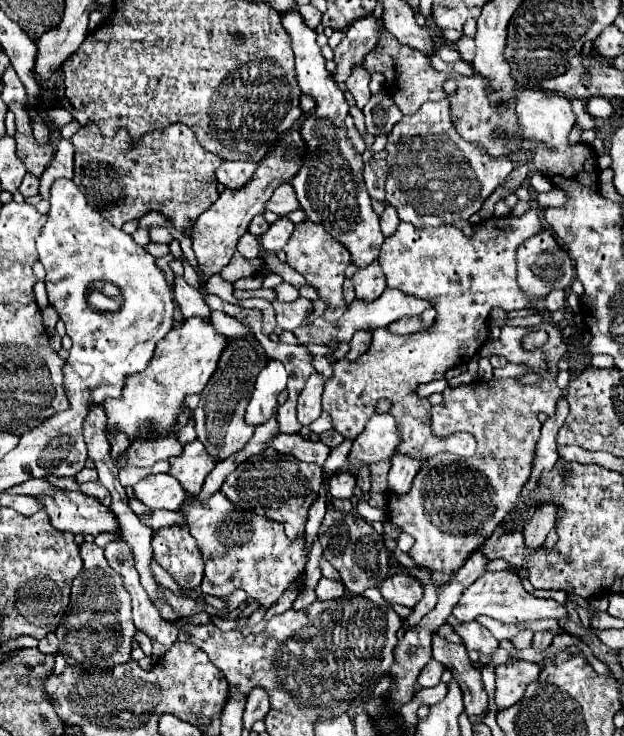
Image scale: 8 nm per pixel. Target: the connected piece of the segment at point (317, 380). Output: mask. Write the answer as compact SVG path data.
M314 372L298 396L298 422L302 426L310 426L320 416L320 412L322 412L322 408L320 408L322 388L324 388L324 380L318 372Z

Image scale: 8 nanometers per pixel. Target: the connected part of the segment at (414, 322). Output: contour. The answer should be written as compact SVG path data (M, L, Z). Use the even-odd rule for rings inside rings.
M428 308L420 316L410 316L410 318L402 318L402 320L392 322L388 326L388 330L394 332L394 334L400 334L400 336L406 336L406 334L412 334L412 332L420 332L420 330L424 330L424 328L428 328L432 324L434 316L436 316L434 308Z

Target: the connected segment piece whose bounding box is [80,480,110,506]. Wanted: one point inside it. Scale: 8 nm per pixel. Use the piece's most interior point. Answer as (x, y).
(97, 489)

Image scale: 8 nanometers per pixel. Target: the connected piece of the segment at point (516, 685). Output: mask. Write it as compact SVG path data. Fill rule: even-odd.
M508 660L496 666L496 706L498 710L510 708L520 700L526 686L540 674L540 666L524 660Z

